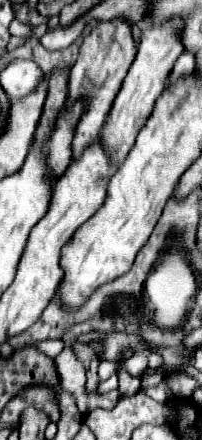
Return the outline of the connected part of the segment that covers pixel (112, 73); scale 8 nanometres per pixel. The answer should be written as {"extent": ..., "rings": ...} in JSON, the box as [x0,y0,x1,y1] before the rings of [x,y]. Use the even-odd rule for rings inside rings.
{"extent":[68,19,136,159],"rings":[[[112,19],[112,21],[100,21],[86,37],[80,47],[80,55],[70,69],[70,83],[68,83],[68,101],[74,103],[76,97],[88,97],[88,111],[78,121],[74,139],[72,139],[72,151],[74,159],[80,157],[80,153],[86,149],[86,145],[98,141],[100,131],[106,123],[106,117],[112,109],[112,103],[122,87],[122,81],[136,57],[136,43],[132,37],[132,27],[126,23],[126,19]]]}

